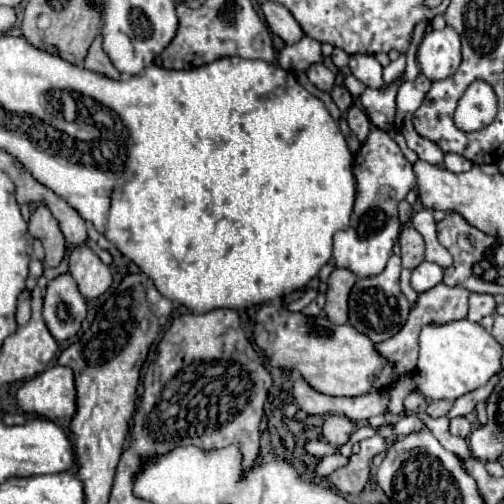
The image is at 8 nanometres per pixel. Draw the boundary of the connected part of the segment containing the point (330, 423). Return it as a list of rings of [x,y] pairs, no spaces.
[[[331,415],[323,423],[323,437],[331,445],[339,447],[339,445],[343,445],[349,439],[349,435],[353,433],[353,429],[355,429],[355,425],[347,417],[343,417],[343,415]]]

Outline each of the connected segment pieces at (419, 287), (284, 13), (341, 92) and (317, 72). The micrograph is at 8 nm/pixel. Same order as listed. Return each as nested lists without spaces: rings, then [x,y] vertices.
[[[423,261],[411,273],[411,287],[417,293],[423,293],[423,291],[435,287],[437,283],[441,283],[441,279],[443,279],[443,269],[439,265],[435,265],[435,263]]]
[[[263,3],[261,5],[263,15],[267,19],[267,25],[275,35],[279,35],[287,45],[295,45],[303,37],[303,29],[293,19],[293,15],[279,3]]]
[[[335,87],[333,91],[331,91],[331,97],[333,97],[333,101],[335,101],[335,105],[341,109],[341,113],[345,113],[351,105],[353,105],[353,97],[351,97],[351,93],[345,89],[345,87]]]
[[[311,65],[311,69],[307,71],[307,77],[321,91],[331,91],[333,89],[335,77],[333,77],[333,73],[325,65]]]

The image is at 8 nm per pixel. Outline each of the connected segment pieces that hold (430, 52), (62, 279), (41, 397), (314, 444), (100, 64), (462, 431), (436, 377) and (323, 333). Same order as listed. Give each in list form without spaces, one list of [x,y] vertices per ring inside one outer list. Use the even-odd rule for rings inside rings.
[[[445,27],[441,31],[427,29],[423,43],[417,51],[421,73],[431,81],[451,77],[461,65],[461,43],[455,29]]]
[[[63,273],[49,281],[45,291],[43,317],[57,341],[73,337],[87,315],[85,299],[79,293],[71,273]]]
[[[61,365],[45,369],[19,387],[17,403],[25,413],[51,421],[71,417],[75,413],[73,371]]]
[[[309,441],[305,445],[305,451],[311,453],[311,455],[315,455],[317,459],[321,459],[321,457],[325,457],[329,453],[337,453],[337,447],[331,447],[327,441],[325,443],[323,441]]]
[[[97,37],[89,49],[89,55],[85,57],[83,61],[83,67],[85,69],[91,69],[95,73],[103,73],[105,77],[111,77],[111,79],[119,79],[119,71],[111,65],[109,57],[103,53],[101,49],[101,37]]]
[[[465,417],[451,419],[451,435],[457,437],[469,437],[471,435],[471,423]]]
[[[467,319],[447,325],[427,325],[419,335],[417,389],[427,399],[459,399],[463,393],[475,391],[501,373],[501,343],[479,323]]]
[[[283,299],[265,303],[255,315],[255,343],[269,359],[271,367],[297,371],[313,389],[327,395],[357,397],[369,393],[385,359],[375,351],[373,341],[347,325],[333,325],[325,315],[307,317],[289,311]]]

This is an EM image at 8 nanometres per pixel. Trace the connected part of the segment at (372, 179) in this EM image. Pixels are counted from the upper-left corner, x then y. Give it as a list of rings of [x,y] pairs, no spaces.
[[[371,129],[367,141],[355,155],[353,175],[357,179],[357,195],[351,225],[335,235],[333,259],[337,267],[351,269],[357,277],[375,277],[385,269],[399,237],[401,223],[397,217],[397,205],[415,187],[413,165],[403,157],[399,145],[385,131]]]

